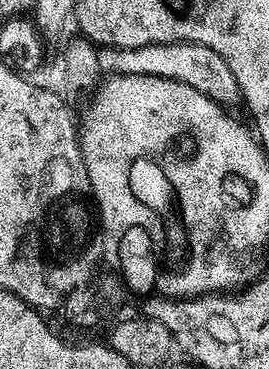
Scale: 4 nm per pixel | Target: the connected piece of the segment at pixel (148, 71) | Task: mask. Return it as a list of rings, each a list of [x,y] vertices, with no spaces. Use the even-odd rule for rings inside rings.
[[[151,44],[142,48],[114,48],[105,46],[100,49],[101,66],[109,74],[143,74],[144,76],[162,76],[183,82],[187,86],[195,86],[199,94],[207,94],[215,103],[222,106],[233,106],[238,103],[239,93],[235,74],[231,74],[227,62],[202,44]]]

